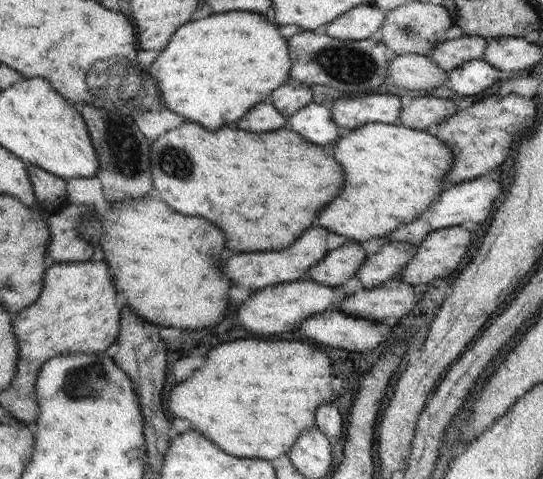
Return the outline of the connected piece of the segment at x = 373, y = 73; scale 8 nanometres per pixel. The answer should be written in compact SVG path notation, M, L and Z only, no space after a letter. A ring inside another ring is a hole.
M299 32L289 38L289 54L291 54L290 78L306 85L325 84L337 90L343 90L345 96L351 98L369 95L385 78L389 59L395 53L383 42L374 38L367 40L339 40L325 34ZM371 90L371 92L369 92Z

